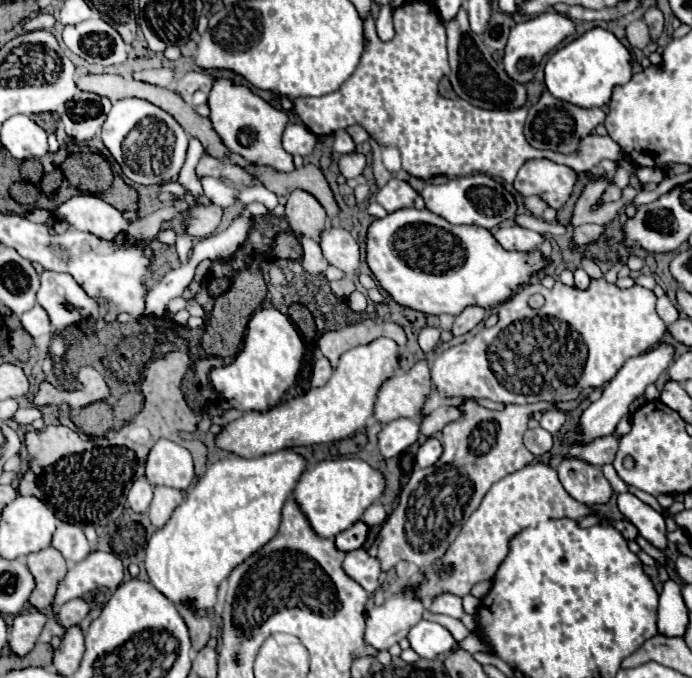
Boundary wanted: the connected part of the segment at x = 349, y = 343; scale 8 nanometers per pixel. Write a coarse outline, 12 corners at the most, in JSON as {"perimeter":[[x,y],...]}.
{"perimeter":[[396,322],[358,324],[324,332],[318,348],[336,366],[346,350],[388,336],[406,346]]}

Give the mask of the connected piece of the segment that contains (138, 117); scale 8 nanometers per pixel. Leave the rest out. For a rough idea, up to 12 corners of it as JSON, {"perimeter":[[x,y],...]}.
{"perimeter":[[148,100],[112,104],[102,142],[136,184],[176,180],[188,134]]}

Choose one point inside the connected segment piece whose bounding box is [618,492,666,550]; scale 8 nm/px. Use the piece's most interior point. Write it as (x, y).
(650, 524)

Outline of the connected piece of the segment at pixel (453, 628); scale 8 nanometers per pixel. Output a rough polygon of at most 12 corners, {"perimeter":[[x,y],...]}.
{"perimeter":[[428,612],[424,618],[434,620],[450,630],[456,640],[470,634],[460,620]]}

